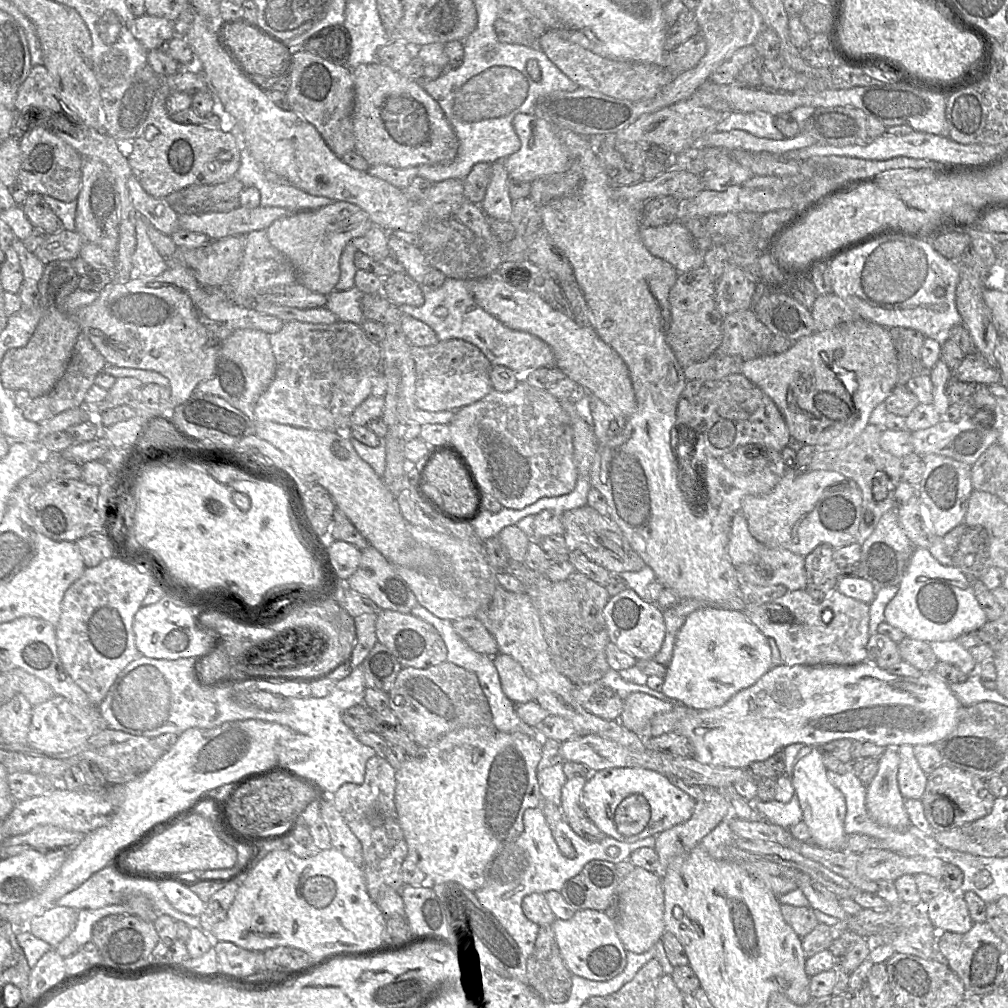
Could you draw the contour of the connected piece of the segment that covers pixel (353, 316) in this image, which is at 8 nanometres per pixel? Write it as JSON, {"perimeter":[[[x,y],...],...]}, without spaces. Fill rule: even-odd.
{"perimeter":[[[356,286],[345,291],[334,290],[327,295],[325,306],[338,317],[338,321],[361,325],[364,321],[361,310],[363,294]]]}

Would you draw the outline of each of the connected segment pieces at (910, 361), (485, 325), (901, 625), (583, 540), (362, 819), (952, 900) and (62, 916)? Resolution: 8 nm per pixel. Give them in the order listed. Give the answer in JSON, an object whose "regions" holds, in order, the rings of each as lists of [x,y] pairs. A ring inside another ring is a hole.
{"regions":[[[[904,327],[887,328],[897,355],[897,385],[906,383],[921,374],[928,373],[921,361],[921,349],[925,337],[917,330]]],[[[446,278],[436,290],[424,290],[425,301],[421,306],[399,305],[403,314],[412,316],[427,324],[439,341],[462,339],[478,347],[492,366],[503,365],[524,375],[530,370],[541,367],[555,367],[552,348],[535,335],[513,330],[486,312],[469,292],[467,280]]],[[[915,548],[905,574],[893,599],[884,610],[884,621],[901,630],[906,637],[927,643],[956,640],[959,636],[975,632],[988,621],[977,601],[970,582],[953,564],[942,565],[926,548]]],[[[586,505],[563,512],[561,522],[572,548],[579,549],[589,560],[605,568],[612,575],[637,572],[646,566],[643,559],[633,550],[619,526],[590,506]]],[[[376,755],[366,763],[362,784],[345,783],[330,797],[362,844],[366,890],[375,904],[380,892],[386,889],[400,891],[404,886],[402,863],[407,858],[408,847],[396,809],[395,790],[396,770],[383,756]]],[[[945,889],[923,905],[938,932],[965,934],[974,924],[967,904],[958,891]]],[[[56,906],[43,915],[34,917],[28,925],[28,930],[37,938],[56,947],[74,929],[79,910]]]]}

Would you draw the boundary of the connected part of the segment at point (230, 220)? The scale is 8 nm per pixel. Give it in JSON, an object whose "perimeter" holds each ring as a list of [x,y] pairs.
{"perimeter":[[[238,207],[226,213],[179,215],[180,229],[207,235],[211,240],[266,230],[276,220],[291,214],[280,207]]]}

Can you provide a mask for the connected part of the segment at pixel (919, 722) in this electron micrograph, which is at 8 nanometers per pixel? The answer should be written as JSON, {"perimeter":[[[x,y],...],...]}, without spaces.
{"perimeter":[[[864,661],[857,665],[780,665],[771,668],[766,674],[760,677],[757,682],[747,689],[737,692],[724,705],[711,709],[691,711],[677,724],[677,729],[675,729],[674,732],[680,733],[690,740],[694,747],[693,758],[697,761],[711,766],[747,769],[751,763],[766,760],[775,752],[782,751],[787,745],[795,743],[821,746],[833,740],[849,739],[852,741],[870,741],[886,748],[897,748],[903,744],[912,746],[936,744],[953,731],[959,720],[962,708],[963,706],[961,703],[949,689],[949,685],[937,677],[933,672],[922,673],[918,677],[899,676],[891,674],[886,669],[882,669],[869,661]]]}

